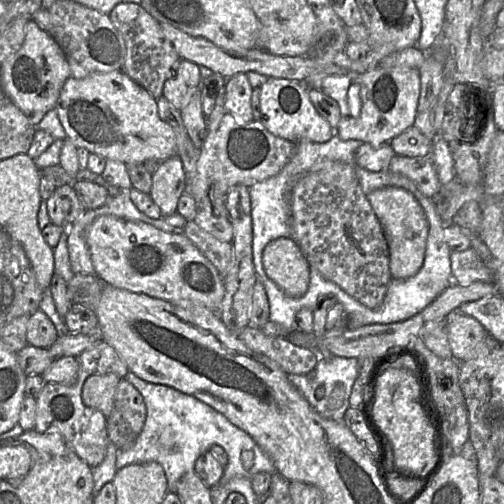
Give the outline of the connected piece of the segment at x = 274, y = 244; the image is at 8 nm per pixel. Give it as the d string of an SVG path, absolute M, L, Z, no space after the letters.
M292 238L270 241L263 250L262 263L268 278L286 295L299 298L307 292L310 267Z

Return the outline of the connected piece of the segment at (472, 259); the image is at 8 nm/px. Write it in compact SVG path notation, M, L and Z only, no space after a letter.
M470 248L462 252L452 251L450 255L451 273L454 283L468 286L475 281L493 282L494 274Z

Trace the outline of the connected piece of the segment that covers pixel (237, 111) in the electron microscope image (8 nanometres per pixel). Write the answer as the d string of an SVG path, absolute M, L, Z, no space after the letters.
M245 73L236 74L226 81L225 110L240 123L250 123L254 120L251 106L252 91Z

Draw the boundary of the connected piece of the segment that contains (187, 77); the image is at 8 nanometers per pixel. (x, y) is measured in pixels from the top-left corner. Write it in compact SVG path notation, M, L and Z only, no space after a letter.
M180 59L172 75L164 83L163 96L181 111L198 89L201 80L199 66L192 61Z

